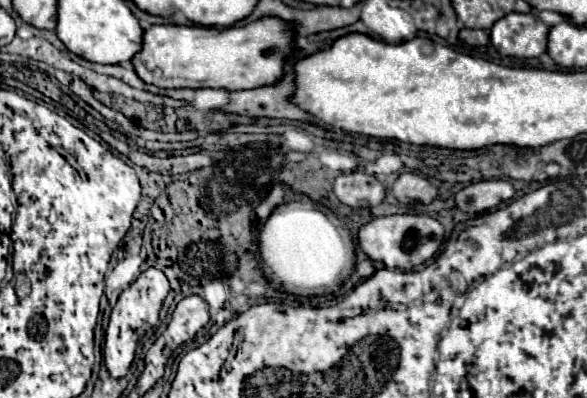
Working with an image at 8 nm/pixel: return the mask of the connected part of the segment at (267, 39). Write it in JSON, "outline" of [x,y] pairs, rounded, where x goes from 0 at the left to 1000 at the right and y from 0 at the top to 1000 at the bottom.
{"outline":[[[443,45],[422,65],[392,70],[262,60],[245,75],[245,121],[225,141],[221,161],[239,201],[269,221],[426,226],[480,191],[484,151],[501,136],[494,101],[491,60],[474,45]]]}

